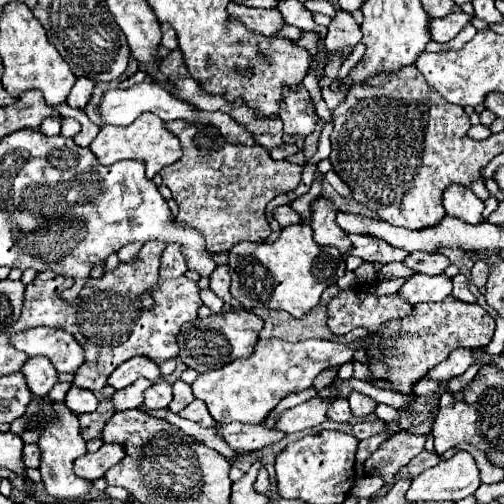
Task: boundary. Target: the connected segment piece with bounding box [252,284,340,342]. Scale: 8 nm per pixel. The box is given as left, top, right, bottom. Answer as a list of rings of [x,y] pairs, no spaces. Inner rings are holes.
[[[336,284],[328,286],[320,296],[320,306],[304,318],[292,318],[284,310],[252,308],[264,320],[260,338],[282,338],[286,342],[300,342],[306,338],[322,338],[322,340],[336,338],[326,322],[328,322],[328,304],[338,294],[340,288]]]

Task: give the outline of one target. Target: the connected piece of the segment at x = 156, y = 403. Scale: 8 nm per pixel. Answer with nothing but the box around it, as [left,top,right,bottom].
[144,382,172,408]

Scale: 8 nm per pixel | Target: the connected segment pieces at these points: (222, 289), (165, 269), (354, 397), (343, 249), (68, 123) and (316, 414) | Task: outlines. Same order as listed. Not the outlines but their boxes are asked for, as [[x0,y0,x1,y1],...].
[[210,266,242,308],[160,244,188,282],[348,390,378,418],[310,196,352,256],[61,118,81,138],[276,396,332,434]]

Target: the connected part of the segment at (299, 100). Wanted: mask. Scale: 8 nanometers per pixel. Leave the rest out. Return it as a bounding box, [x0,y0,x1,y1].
[280,86,318,136]

